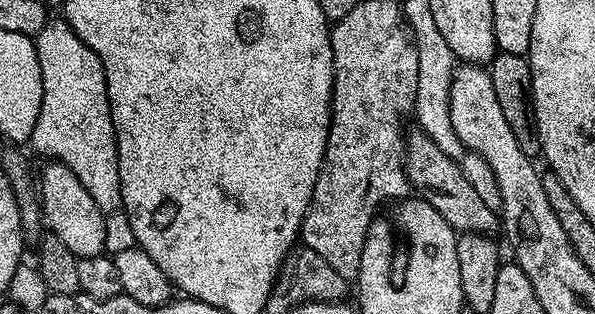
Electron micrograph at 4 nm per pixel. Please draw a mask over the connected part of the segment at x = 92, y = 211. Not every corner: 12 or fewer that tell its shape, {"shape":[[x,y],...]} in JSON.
{"shape":[[69,167],[40,186],[47,225],[75,256],[105,249],[105,217]]}

